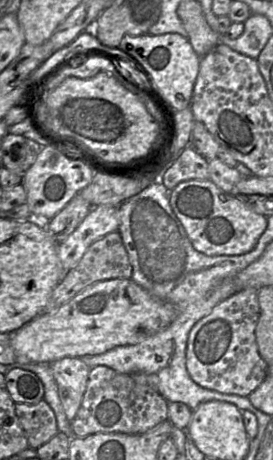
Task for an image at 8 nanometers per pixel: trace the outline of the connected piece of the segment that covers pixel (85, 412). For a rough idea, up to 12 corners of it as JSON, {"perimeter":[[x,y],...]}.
{"perimeter":[[90,370],[73,436],[139,435],[168,420],[153,387]]}

